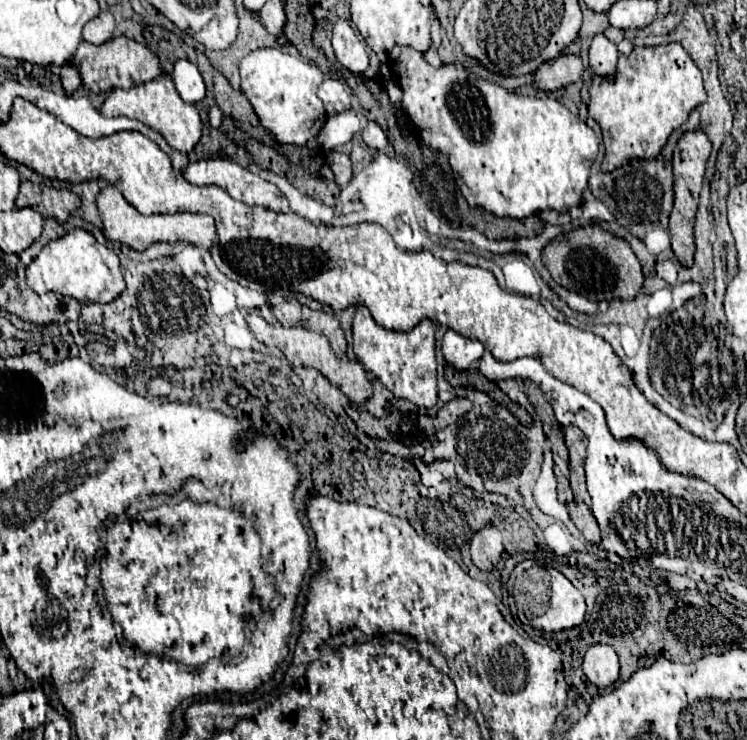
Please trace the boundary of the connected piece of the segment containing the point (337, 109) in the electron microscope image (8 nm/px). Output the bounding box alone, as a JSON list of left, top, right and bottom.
[318,79,350,115]

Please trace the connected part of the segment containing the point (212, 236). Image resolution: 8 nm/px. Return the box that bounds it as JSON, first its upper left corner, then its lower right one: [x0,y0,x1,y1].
[96,185,216,251]

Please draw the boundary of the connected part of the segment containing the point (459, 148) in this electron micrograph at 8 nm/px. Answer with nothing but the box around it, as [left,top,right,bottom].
[388,45,598,219]

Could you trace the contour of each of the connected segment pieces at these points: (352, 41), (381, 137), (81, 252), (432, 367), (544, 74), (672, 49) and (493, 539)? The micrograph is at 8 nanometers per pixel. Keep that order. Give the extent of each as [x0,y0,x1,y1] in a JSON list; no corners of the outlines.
[[332,19,370,75],[362,121,388,151],[26,229,126,303],[354,305,438,407],[534,55,584,91],[588,43,706,171],[470,527,502,571]]

